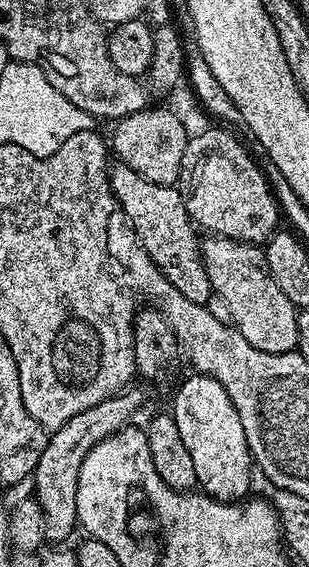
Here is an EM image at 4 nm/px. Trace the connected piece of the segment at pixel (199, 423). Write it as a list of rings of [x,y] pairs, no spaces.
[[[194,373],[191,376],[191,379],[186,379],[179,385],[178,392],[174,395],[172,414],[176,429],[180,429],[180,438],[192,457],[198,487],[213,499],[245,500],[251,494],[252,460],[248,441],[244,437],[244,425],[240,425],[240,413],[236,413],[236,405],[232,405],[220,381],[210,375]]]

